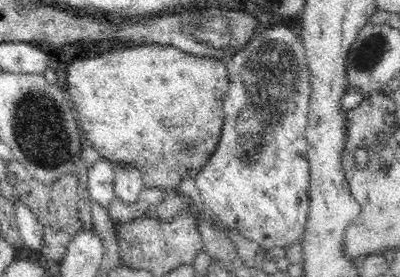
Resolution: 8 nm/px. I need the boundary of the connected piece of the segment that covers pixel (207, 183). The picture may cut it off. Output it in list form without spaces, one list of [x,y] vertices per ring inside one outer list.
[[[277,25],[276,27],[264,30],[263,33],[253,35],[241,51],[237,51],[231,59],[227,59],[225,62],[230,84],[223,102],[223,109],[225,109],[223,135],[221,135],[221,139],[213,155],[207,160],[207,163],[199,169],[199,173],[194,177],[197,189],[199,189],[203,201],[205,201],[214,215],[227,227],[238,231],[245,239],[255,241],[255,243],[258,243],[264,248],[289,246],[298,239],[303,239],[310,202],[308,196],[310,163],[307,159],[309,142],[306,138],[306,127],[308,126],[307,115],[310,110],[312,88],[310,84],[310,71],[307,65],[306,49],[304,48],[301,37],[297,37],[289,27]]]

